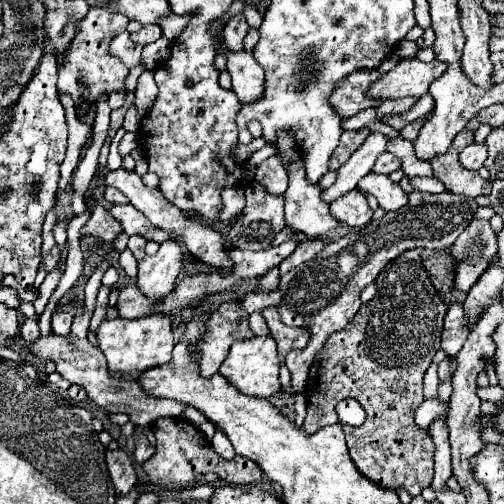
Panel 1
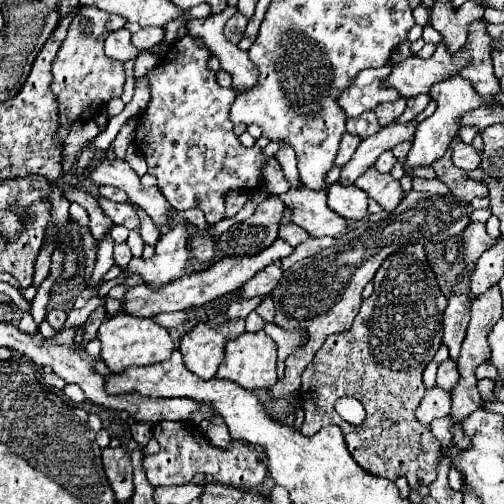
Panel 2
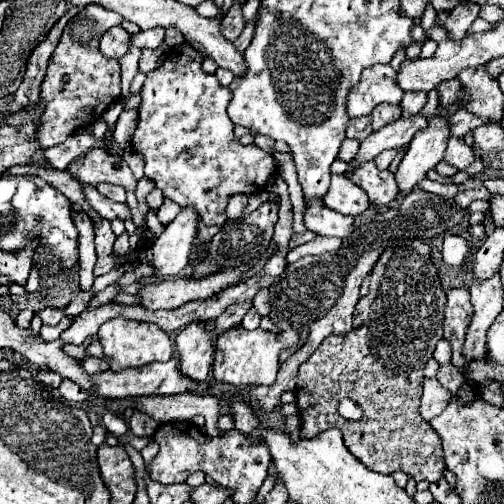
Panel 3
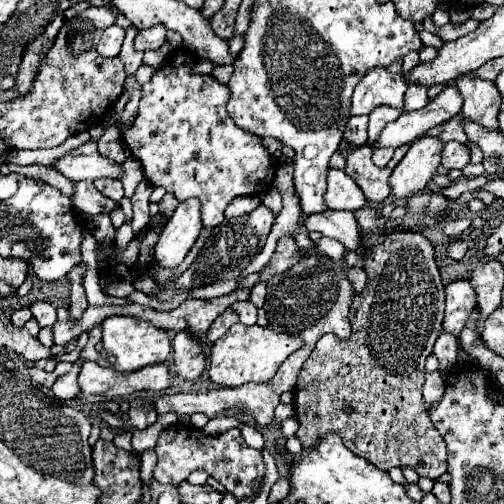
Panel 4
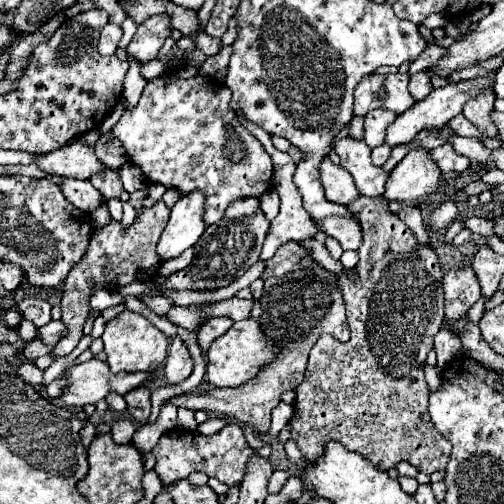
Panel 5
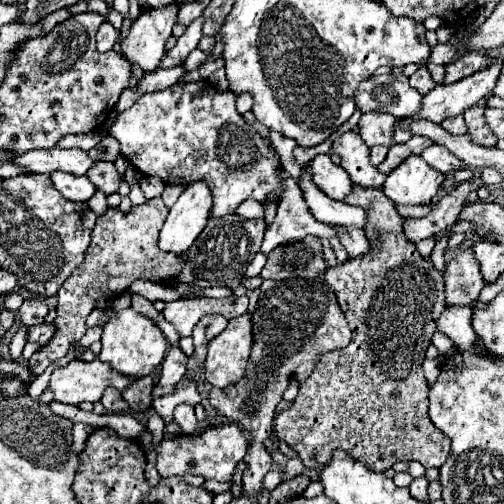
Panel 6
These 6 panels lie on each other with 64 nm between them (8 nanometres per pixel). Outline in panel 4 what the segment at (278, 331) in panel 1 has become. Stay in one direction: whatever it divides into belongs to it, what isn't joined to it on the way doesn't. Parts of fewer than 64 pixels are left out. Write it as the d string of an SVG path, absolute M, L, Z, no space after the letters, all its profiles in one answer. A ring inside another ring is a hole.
M260 282L260 284L254 284L250 302L252 302L254 306L258 306L258 308L264 306L264 302L266 302L266 284L262 284L262 282Z

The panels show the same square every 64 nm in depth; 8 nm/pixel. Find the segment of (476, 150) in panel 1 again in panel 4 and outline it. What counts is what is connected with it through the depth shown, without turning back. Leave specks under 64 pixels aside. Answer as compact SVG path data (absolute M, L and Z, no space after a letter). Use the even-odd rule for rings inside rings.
M446 142L444 152L442 152L442 166L452 170L458 168L462 170L466 164L470 162L470 152L468 148L464 148L464 144L460 142Z

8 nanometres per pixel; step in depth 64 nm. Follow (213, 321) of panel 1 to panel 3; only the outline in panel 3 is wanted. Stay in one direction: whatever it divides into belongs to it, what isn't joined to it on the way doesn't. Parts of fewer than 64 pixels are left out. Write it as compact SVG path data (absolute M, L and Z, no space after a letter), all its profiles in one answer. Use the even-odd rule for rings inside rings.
M198 322L188 324L176 338L176 354L180 356L180 368L194 380L206 380L214 364L214 336Z

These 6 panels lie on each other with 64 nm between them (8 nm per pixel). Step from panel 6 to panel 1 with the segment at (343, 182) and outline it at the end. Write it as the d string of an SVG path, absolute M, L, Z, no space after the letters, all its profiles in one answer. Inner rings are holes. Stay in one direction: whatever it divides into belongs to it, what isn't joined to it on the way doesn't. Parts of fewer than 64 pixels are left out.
M352 190L346 196L332 202L330 212L338 222L346 224L348 228L356 228L356 230L368 226L374 214L360 190Z

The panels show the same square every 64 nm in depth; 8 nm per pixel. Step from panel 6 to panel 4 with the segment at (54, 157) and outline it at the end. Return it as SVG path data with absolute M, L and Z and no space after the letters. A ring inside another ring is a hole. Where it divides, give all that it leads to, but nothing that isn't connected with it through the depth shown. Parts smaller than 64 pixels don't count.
M103 124L91 126L90 131L94 131L94 140L76 148L72 154L60 158L54 164L54 168L60 170L72 182L78 182L78 180L94 182L98 178L120 180L123 175L121 165L98 152L97 141L104 134Z

